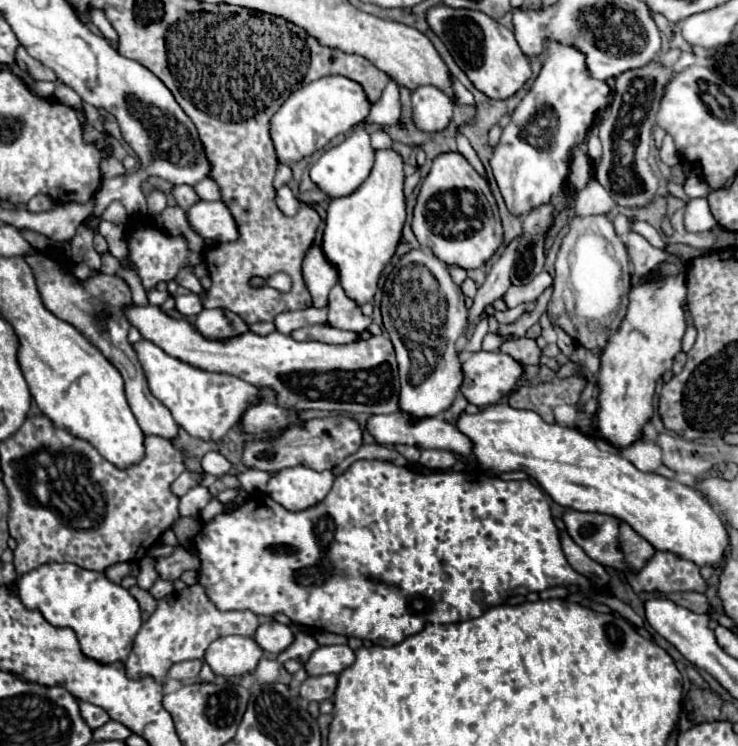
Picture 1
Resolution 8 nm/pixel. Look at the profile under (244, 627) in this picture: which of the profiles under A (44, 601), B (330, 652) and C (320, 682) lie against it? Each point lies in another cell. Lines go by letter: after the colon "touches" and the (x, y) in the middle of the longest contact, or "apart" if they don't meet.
A: touches (132, 641)
B: apart
C: apart

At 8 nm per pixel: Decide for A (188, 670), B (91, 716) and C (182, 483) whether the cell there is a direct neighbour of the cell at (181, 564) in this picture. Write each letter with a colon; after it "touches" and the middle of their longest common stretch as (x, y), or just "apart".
A: apart
B: apart
C: apart

